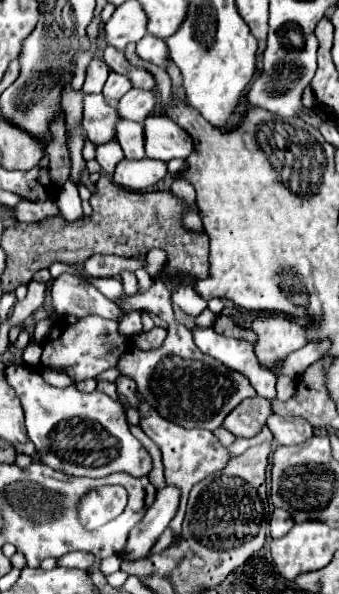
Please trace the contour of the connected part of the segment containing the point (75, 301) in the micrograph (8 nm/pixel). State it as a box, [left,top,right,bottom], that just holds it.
[50,274,124,322]

